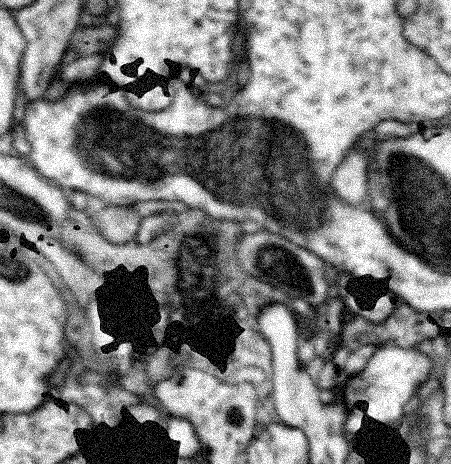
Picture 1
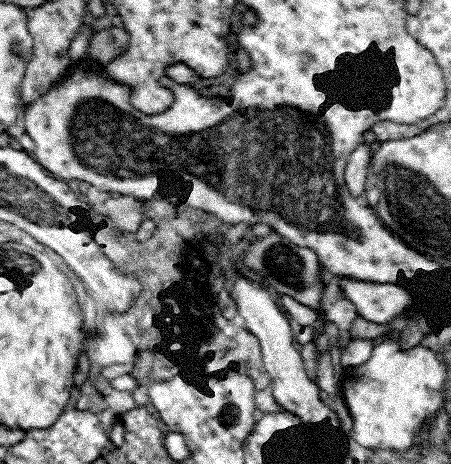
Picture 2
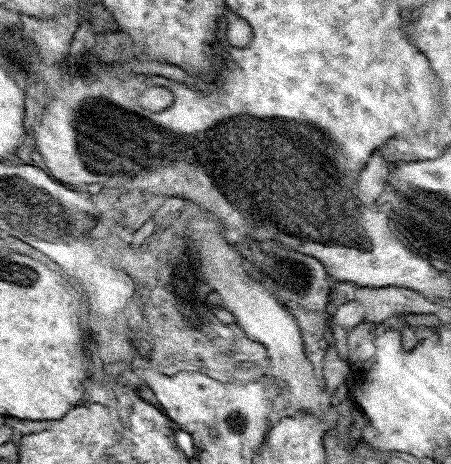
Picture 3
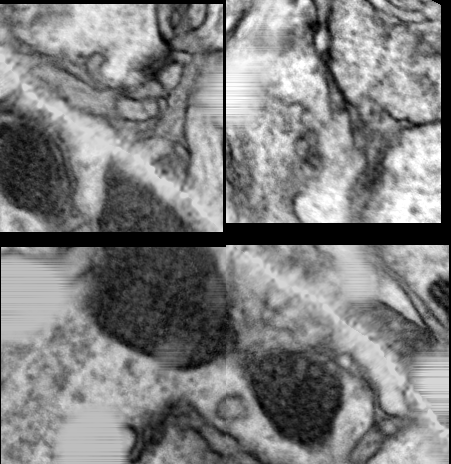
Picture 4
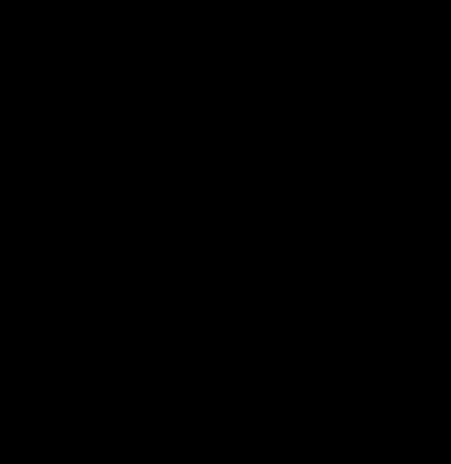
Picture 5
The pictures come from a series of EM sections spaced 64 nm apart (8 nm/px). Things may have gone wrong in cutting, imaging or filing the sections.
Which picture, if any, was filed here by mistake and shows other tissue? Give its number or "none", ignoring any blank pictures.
none

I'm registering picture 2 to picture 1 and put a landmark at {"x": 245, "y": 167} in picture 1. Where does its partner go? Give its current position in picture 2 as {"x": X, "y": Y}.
{"x": 265, "y": 160}

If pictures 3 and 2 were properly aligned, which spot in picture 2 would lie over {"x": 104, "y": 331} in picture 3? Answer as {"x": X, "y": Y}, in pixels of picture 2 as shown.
{"x": 110, "y": 330}

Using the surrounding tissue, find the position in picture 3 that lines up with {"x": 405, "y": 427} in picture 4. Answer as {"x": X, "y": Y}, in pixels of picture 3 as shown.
{"x": 10, "y": 159}

